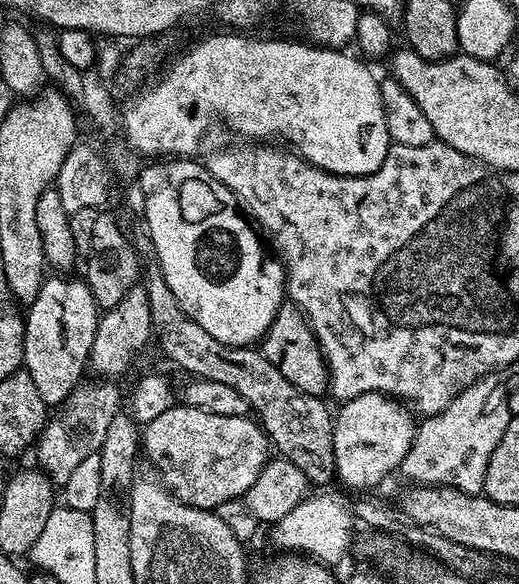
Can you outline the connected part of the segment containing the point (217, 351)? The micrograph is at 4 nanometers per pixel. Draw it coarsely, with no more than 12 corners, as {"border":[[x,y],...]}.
{"border":[[148,232],[153,337],[187,375],[234,387],[311,485],[336,476],[334,416],[259,349],[231,349],[182,310]]}

